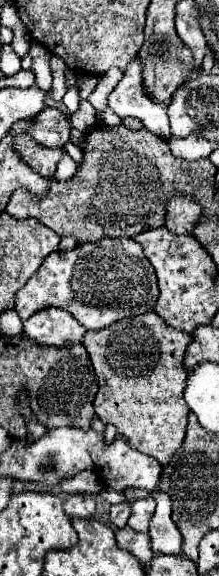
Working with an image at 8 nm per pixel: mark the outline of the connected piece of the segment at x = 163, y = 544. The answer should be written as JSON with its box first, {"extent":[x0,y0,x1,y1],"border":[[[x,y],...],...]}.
{"extent":[150,490,182,554],"border":[[[154,490],[152,498],[156,500],[156,512],[150,520],[150,538],[152,538],[152,548],[158,554],[182,554],[182,536],[172,522],[170,514],[170,496],[166,492]]]}

